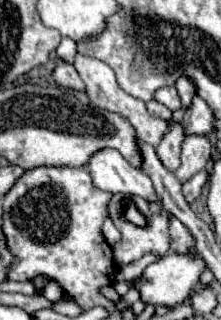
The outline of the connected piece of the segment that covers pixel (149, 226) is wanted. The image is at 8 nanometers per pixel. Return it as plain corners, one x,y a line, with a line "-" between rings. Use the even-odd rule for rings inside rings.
114,195
112,201
110,201
110,207
108,207
108,209
110,209
110,217
112,217
116,229
122,233
122,239
112,247
112,249
114,249
114,261
116,261
118,267
132,263
132,261
144,257
146,253
152,253
152,255
156,255
156,257
164,257
164,255
170,251
170,243
172,243
170,233
168,233
168,223
170,223
170,221
168,221
168,217
152,215
150,209
148,209
146,199
142,199
142,197
-
130,201
134,201
136,207
138,207
138,211
146,217
146,227
136,227
136,225
132,225
132,223
124,217
124,207
126,207
126,203
130,203

